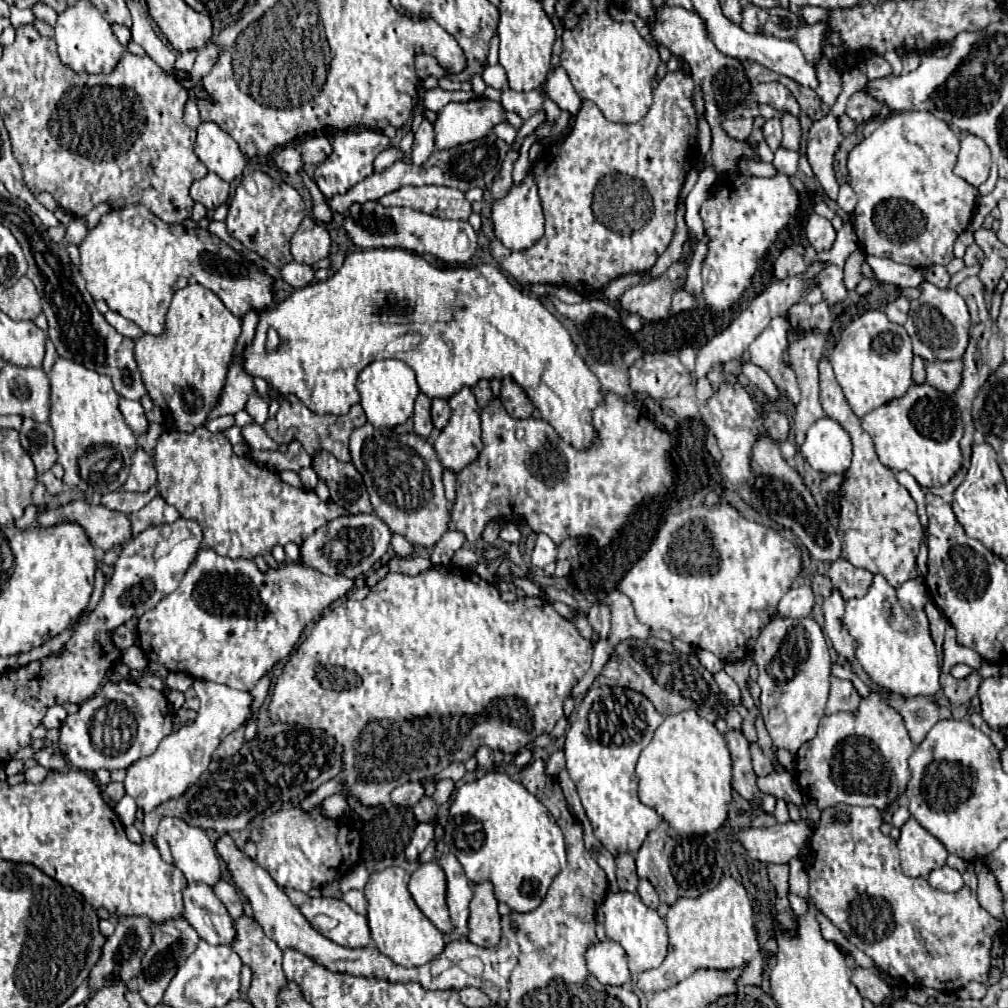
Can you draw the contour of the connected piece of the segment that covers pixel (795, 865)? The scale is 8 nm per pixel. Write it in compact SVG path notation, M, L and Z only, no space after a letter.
M791 860L791 874L789 874L789 892L797 894L797 896L807 896L809 890L809 880L807 880L807 872L801 860Z

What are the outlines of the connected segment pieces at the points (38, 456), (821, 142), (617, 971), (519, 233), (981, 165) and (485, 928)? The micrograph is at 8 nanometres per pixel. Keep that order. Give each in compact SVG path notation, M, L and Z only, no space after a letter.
M23 418L19 436L23 448L31 454L37 472L47 472L57 460L57 452L53 446L53 428L49 426L49 422L35 422L31 418Z
M831 110L817 122L813 122L809 134L807 134L807 158L809 164L821 182L827 196L835 198L839 184L833 174L833 154L837 152L839 144L843 140L843 134L837 126L837 118L831 114Z
M613 940L595 942L587 948L585 954L587 970L601 982L609 986L623 986L631 980L627 968L627 956L619 944Z
M529 172L521 184L513 184L503 198L493 200L491 218L495 224L495 236L511 250L525 250L543 236L543 210L537 196L537 186L533 182L533 172Z
M963 134L959 158L953 172L965 178L971 186L981 186L989 178L989 170L991 170L989 146L975 134Z
M483 882L473 886L471 916L469 916L469 940L475 946L493 948L501 940L501 916L497 912L497 898L493 894L493 884Z

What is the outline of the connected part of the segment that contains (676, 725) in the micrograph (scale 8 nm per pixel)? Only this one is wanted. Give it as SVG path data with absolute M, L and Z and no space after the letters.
M685 710L673 716L665 716L661 726L655 730L651 744L641 752L637 762L639 778L639 800L653 808L667 824L669 836L679 834L713 834L727 818L727 808L731 802L731 756L727 742L717 732L717 728L703 720L695 710Z

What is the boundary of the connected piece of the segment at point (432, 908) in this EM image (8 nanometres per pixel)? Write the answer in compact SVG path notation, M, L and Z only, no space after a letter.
M435 860L421 864L409 880L409 892L413 894L417 906L421 912L441 930L441 932L451 932L451 918L447 912L445 904L445 890L447 890L447 880L443 868Z

